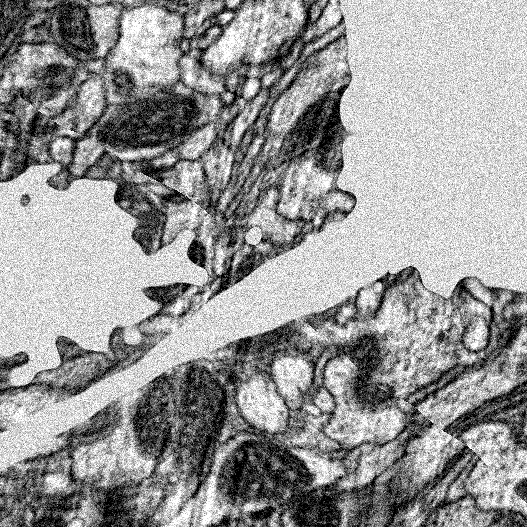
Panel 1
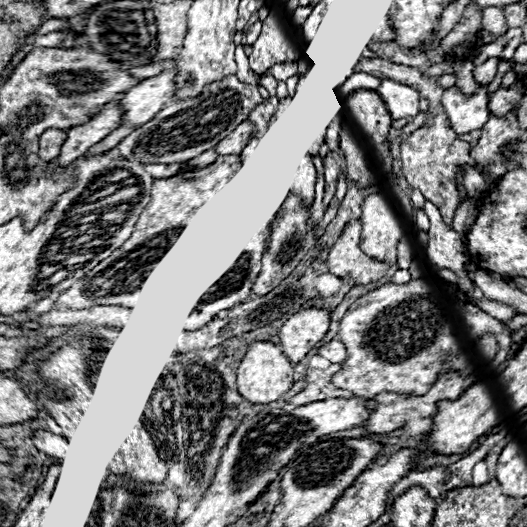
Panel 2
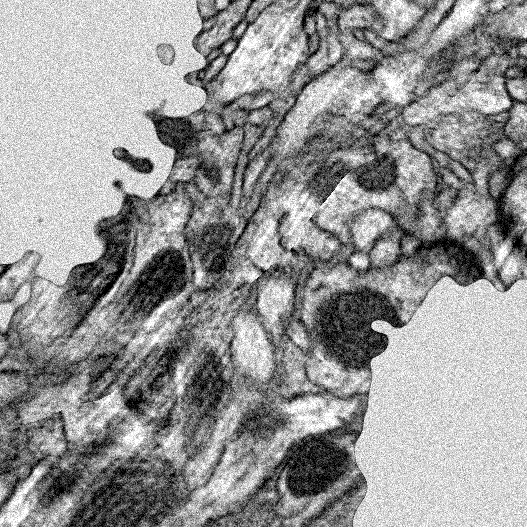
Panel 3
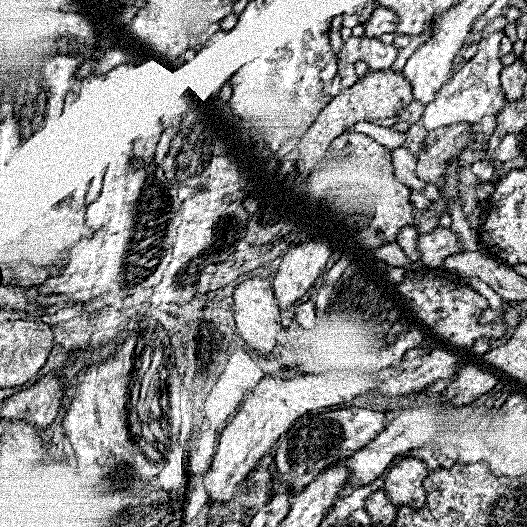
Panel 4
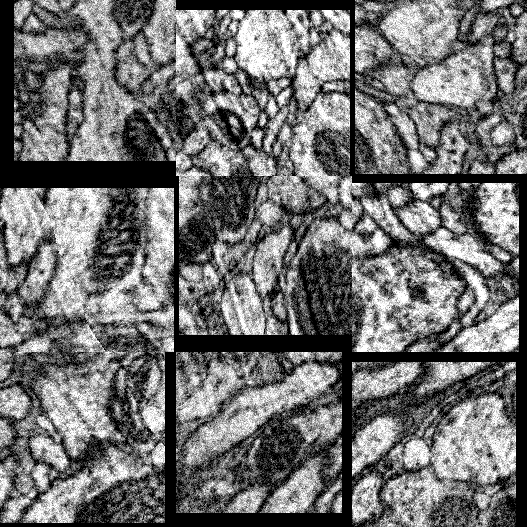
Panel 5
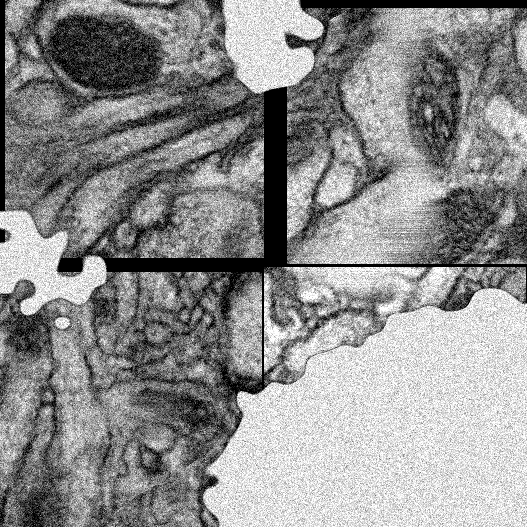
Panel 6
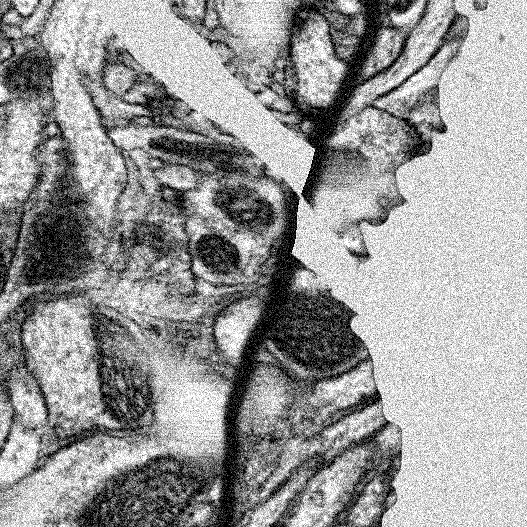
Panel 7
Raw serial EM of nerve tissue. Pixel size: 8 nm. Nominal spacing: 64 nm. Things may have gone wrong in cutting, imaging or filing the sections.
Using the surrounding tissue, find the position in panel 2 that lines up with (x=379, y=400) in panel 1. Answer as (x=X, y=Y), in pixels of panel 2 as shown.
(x=406, y=348)

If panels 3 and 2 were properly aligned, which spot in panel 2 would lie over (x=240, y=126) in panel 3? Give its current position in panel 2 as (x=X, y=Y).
(x=274, y=95)

